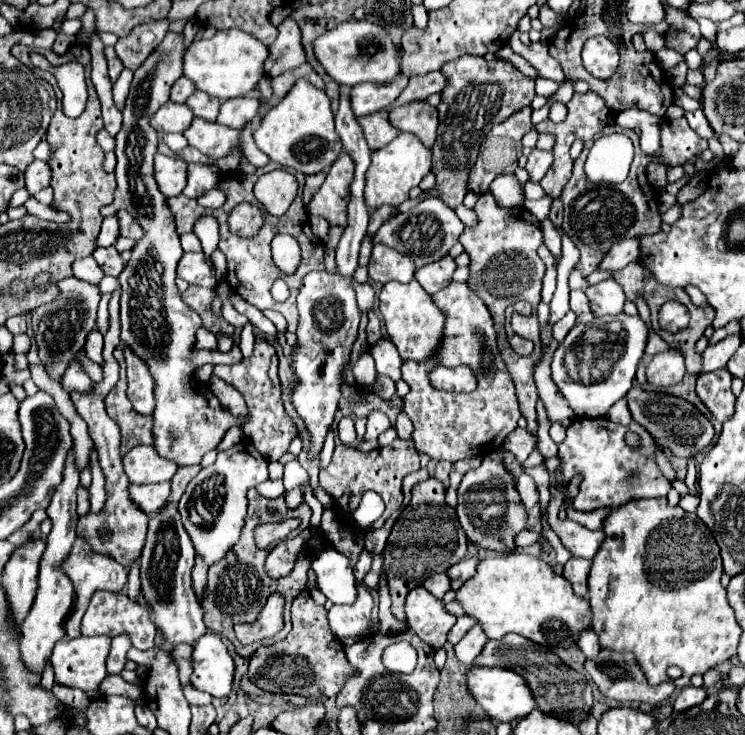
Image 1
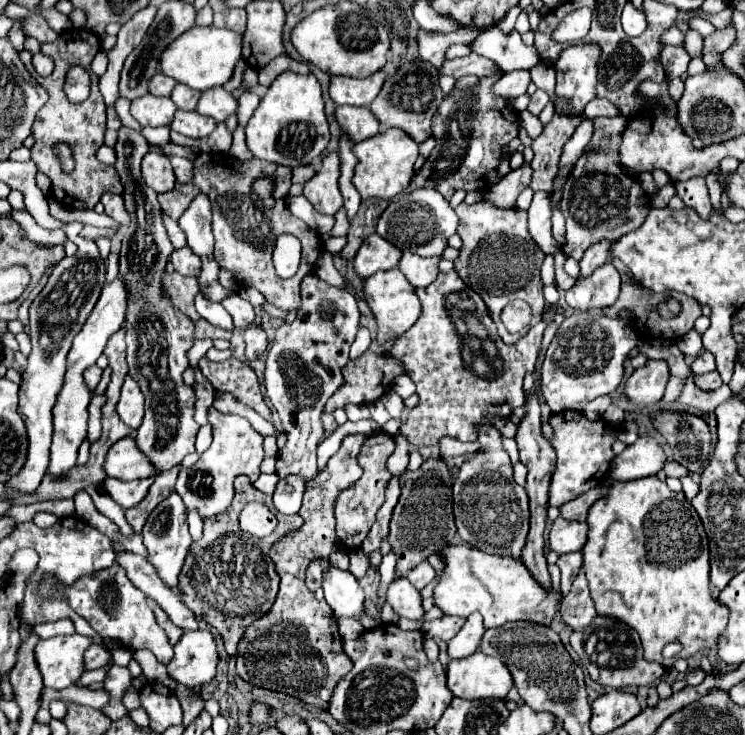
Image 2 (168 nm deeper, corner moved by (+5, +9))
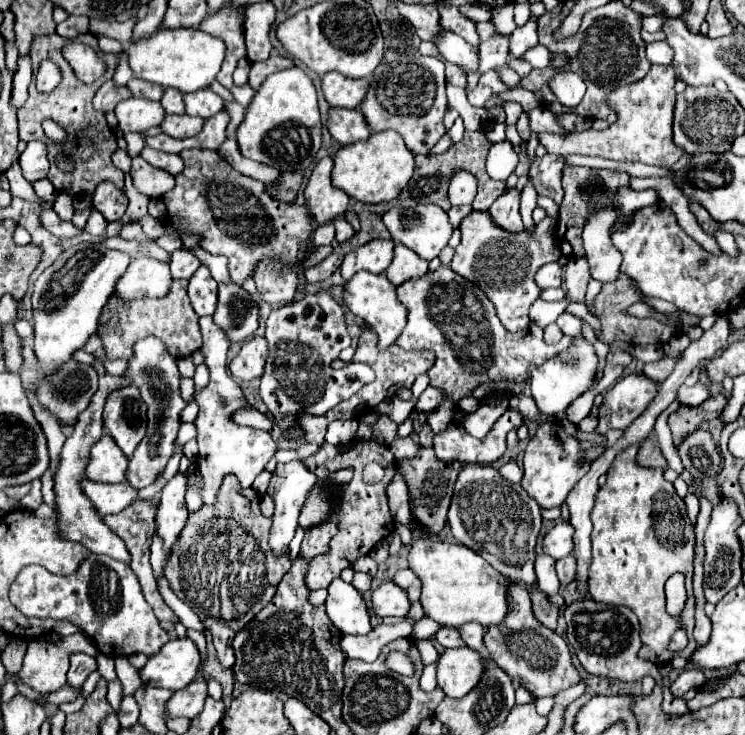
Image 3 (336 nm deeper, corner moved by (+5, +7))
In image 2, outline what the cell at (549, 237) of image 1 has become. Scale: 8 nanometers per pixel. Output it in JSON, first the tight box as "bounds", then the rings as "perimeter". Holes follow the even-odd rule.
{"bounds":[541,254,555,284],"perimeter":[[[553,254],[545,256],[545,262],[541,266],[541,278],[543,284],[553,284],[555,282],[555,270],[553,270]]]}

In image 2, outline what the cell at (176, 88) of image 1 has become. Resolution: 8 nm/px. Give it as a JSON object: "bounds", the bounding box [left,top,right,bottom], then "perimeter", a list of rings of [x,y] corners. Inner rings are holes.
{"bounds":[149,74,177,96],"perimeter":[[[155,74],[149,82],[149,92],[155,94],[155,96],[171,96],[171,90],[177,86],[175,78],[171,76],[165,76],[165,74]]]}

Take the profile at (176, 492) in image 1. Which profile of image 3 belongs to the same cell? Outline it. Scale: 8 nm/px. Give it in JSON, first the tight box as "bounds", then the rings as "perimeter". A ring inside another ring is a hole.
{"bounds":[103,500,177,632],"perimeter":[[[135,500],[133,504],[129,504],[125,510],[121,510],[119,514],[111,514],[111,516],[103,516],[103,522],[125,542],[127,546],[127,552],[131,554],[131,570],[135,572],[135,576],[139,578],[139,584],[143,588],[143,596],[147,600],[147,604],[153,608],[155,616],[159,618],[161,622],[161,628],[167,630],[167,632],[173,632],[175,628],[175,622],[177,622],[177,616],[173,614],[173,610],[163,602],[161,594],[157,592],[157,586],[155,586],[155,580],[153,580],[153,572],[151,572],[151,564],[149,564],[149,546],[151,546],[151,536],[153,536],[153,530],[155,530],[155,524],[153,524],[153,518],[155,518],[155,502],[153,500]]]}

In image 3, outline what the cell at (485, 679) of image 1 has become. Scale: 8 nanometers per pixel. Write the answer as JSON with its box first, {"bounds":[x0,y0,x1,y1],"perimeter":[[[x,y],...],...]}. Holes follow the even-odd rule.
{"bounds":[437,648,483,698],"perimeter":[[[471,648],[443,650],[437,658],[437,682],[439,688],[451,698],[463,698],[475,688],[483,674],[483,658]]]}

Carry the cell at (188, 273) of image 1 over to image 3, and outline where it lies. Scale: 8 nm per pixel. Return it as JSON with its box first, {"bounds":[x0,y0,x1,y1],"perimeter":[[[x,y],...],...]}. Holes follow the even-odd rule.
{"bounds":[171,248,201,280],"perimeter":[[[185,248],[175,250],[171,254],[171,274],[173,274],[173,278],[189,280],[197,272],[199,266],[201,266],[201,262],[191,252],[187,252]]]}

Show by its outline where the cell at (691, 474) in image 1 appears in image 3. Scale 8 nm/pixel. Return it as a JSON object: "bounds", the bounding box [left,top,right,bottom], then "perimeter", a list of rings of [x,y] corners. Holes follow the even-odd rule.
{"bounds":[684,493,700,522],"perimeter":[[[688,493],[684,499],[686,510],[691,521],[695,522],[700,511],[698,498],[694,494]]]}

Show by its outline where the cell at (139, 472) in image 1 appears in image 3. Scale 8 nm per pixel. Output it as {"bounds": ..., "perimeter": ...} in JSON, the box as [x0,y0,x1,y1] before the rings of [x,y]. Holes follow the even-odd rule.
{"bounds":[85,434,127,482],"perimeter":[[[103,434],[89,452],[89,460],[85,466],[85,478],[93,482],[125,482],[127,456],[119,450],[115,440],[109,434]]]}

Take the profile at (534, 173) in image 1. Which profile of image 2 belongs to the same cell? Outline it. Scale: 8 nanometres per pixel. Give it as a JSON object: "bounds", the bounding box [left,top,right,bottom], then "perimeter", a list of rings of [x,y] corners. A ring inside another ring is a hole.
{"bounds":[485,164,531,208],"perimeter":[[[523,164],[521,168],[511,170],[497,184],[493,184],[487,190],[485,198],[499,208],[513,208],[521,190],[529,186],[529,180],[531,180],[531,166]]]}

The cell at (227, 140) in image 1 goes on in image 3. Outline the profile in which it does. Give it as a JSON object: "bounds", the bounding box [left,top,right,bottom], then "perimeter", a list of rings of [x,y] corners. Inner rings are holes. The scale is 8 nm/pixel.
{"bounds":[161,116,203,138],"perimeter":[[[165,116],[161,122],[161,130],[167,136],[173,138],[189,138],[195,136],[203,128],[203,118],[193,118],[193,116]]]}

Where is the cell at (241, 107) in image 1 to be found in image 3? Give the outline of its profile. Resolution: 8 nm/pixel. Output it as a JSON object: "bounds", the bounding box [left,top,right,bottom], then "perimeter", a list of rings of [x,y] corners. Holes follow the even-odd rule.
{"bounds":[183,88,223,118],"perimeter":[[[209,88],[185,94],[183,102],[185,102],[185,112],[189,116],[201,116],[201,118],[215,116],[223,108],[223,98],[211,92]]]}

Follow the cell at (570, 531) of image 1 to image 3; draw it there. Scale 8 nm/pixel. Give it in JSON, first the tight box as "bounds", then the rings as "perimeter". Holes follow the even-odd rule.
{"bounds":[543,522,573,560],"perimeter":[[[557,522],[543,538],[543,552],[559,560],[573,552],[573,528],[569,522]]]}

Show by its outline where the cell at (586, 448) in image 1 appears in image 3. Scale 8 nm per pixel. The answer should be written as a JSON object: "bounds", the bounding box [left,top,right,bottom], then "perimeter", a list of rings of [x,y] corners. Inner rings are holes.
{"bounds":[521,422,603,508],"perimeter":[[[543,422],[539,424],[539,428],[535,430],[535,434],[531,436],[531,442],[527,446],[527,452],[525,452],[525,472],[523,472],[523,480],[521,480],[521,486],[527,490],[527,494],[531,494],[533,500],[539,502],[541,508],[559,508],[567,494],[573,490],[573,486],[587,474],[589,466],[591,466],[591,460],[595,460],[597,456],[603,454],[603,446],[601,448],[595,448],[595,450],[589,450],[587,454],[579,448],[579,442],[577,438],[569,436],[561,424],[555,424],[555,422]],[[581,460],[587,460],[585,466],[579,466]]]}

